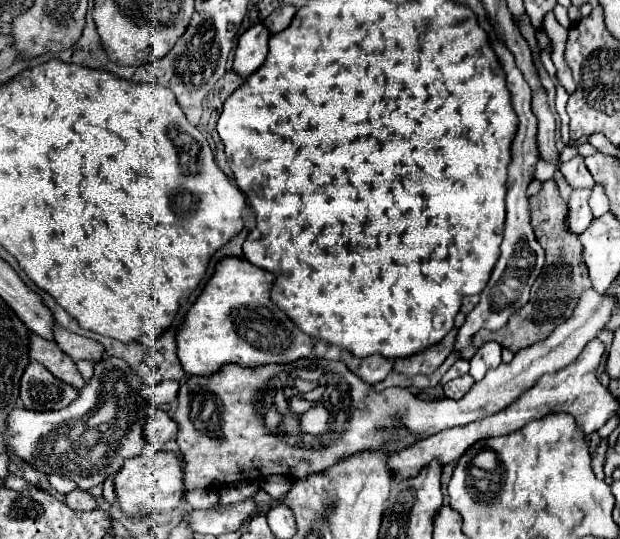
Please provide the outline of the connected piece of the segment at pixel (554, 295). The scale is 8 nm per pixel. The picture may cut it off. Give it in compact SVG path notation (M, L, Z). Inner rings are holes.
M554 179L546 181L542 191L530 197L530 211L532 211L532 223L544 225L544 249L546 249L544 271L532 285L528 305L520 309L518 313L514 313L514 317L510 317L506 329L478 331L478 335L474 335L472 341L478 347L486 341L496 341L502 347L508 347L510 351L516 353L518 349L544 341L562 323L562 313L564 313L564 319L568 319L578 305L580 293L590 289L590 275L584 265L584 249L578 235L570 233L568 229L568 205L560 197L560 191Z

